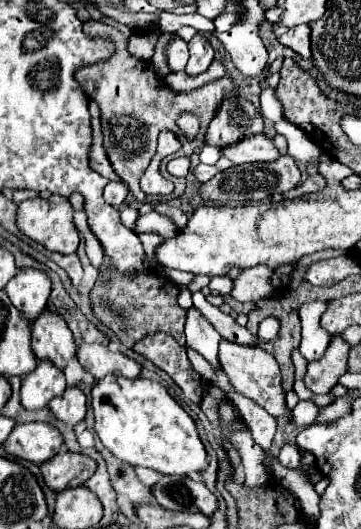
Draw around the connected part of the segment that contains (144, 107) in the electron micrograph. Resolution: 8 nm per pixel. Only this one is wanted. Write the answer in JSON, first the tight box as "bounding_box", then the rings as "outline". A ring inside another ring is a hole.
{"bounding_box":[75,20,233,202],"outline":[[[90,20],[83,24],[83,31],[91,38],[108,36],[115,44],[115,52],[113,56],[109,56],[105,62],[97,62],[77,71],[75,77],[81,88],[85,90],[85,94],[95,100],[101,108],[101,124],[103,124],[103,136],[105,136],[105,148],[109,154],[109,160],[117,172],[117,176],[127,182],[131,194],[135,196],[135,200],[145,202],[147,194],[139,188],[139,178],[141,174],[147,170],[151,158],[155,156],[157,150],[157,136],[161,130],[171,130],[177,134],[177,138],[183,144],[182,149],[177,153],[168,156],[160,165],[160,172],[164,177],[171,180],[174,184],[174,190],[169,198],[177,198],[183,194],[186,187],[186,179],[174,177],[169,174],[166,169],[167,163],[173,158],[184,156],[186,153],[193,153],[197,146],[201,146],[205,140],[205,135],[215,114],[215,108],[219,106],[219,102],[231,92],[233,82],[223,76],[211,84],[205,84],[203,88],[197,88],[189,94],[175,94],[171,92],[165,82],[151,70],[149,62],[143,62],[135,56],[131,56],[127,52],[127,38],[112,26],[108,26],[102,22]],[[183,112],[191,112],[199,118],[199,134],[195,136],[195,140],[187,140],[183,136],[183,132],[177,126],[177,118]]]}

